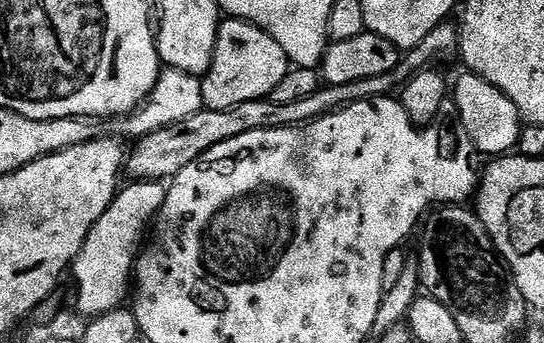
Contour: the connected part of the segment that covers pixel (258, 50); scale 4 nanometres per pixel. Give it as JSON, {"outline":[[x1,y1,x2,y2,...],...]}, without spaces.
{"outline":[[227,19,222,22,217,31,217,47,213,51,213,63,209,71,204,73,201,80,203,82,203,107,213,111,227,111,241,103,249,103,250,100,261,100,270,98,273,87,285,79,289,62,281,43,273,39,261,27,250,25,248,21,237,21]]}

